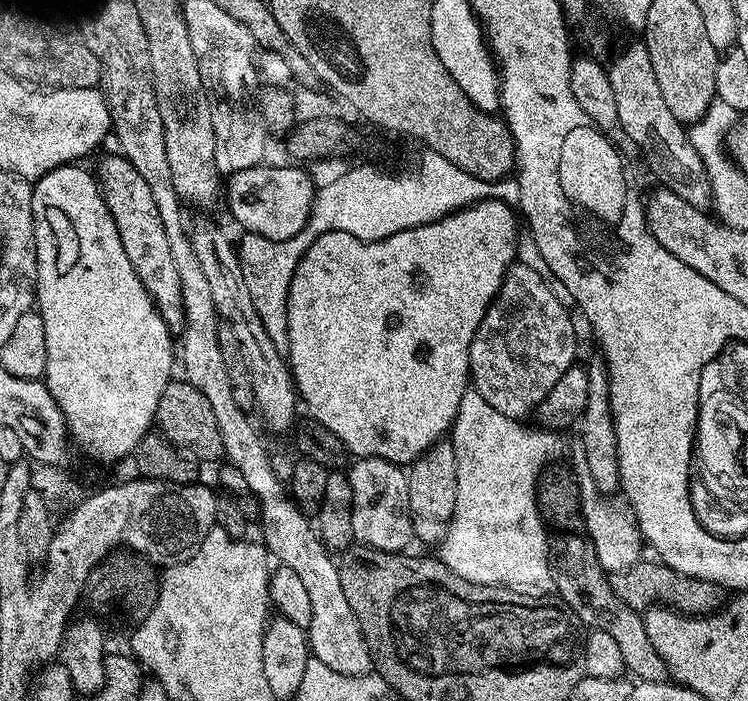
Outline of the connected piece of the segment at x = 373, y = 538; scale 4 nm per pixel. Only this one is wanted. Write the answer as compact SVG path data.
M365 456L351 461L352 469L346 475L350 482L350 490L354 490L352 503L352 521L354 537L365 548L377 548L383 552L404 552L408 543L413 543L412 518L408 511L408 478L409 473L401 465L391 464L382 458Z

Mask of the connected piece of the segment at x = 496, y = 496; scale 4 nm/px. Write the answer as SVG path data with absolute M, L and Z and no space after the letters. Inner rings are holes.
M468 387L462 394L462 402L458 402L458 414L455 422L452 423L450 433L450 443L454 446L456 473L458 474L458 498L454 502L454 514L448 524L448 532L439 545L438 556L449 570L458 574L458 578L466 578L466 582L471 584L490 586L491 588L505 588L506 585L510 584L513 587L513 592L527 592L529 596L547 597L554 588L554 564L551 559L548 561L548 532L544 529L545 517L542 515L542 509L538 503L538 485L548 460L558 459L564 452L564 444L560 441L561 433L559 431L543 430L538 426L523 428L524 426L523 423L506 418L506 414L498 414L498 410L494 410L494 406L490 406L490 402L486 402L486 398L482 398L482 394L478 394L475 387Z

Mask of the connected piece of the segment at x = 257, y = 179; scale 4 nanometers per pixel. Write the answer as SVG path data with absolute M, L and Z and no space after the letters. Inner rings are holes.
M257 166L250 170L235 172L230 177L226 184L228 208L244 232L262 234L262 238L271 240L289 240L306 226L316 197L317 185L312 184L311 178L303 172L303 167L264 167Z

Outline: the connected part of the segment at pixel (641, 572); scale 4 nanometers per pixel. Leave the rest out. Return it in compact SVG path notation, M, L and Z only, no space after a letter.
M641 562L630 566L630 570L622 570L611 577L612 588L618 594L626 606L630 606L635 612L643 614L646 609L656 606L674 608L686 616L710 616L725 603L726 590L721 584L695 580L684 576L672 568L659 562L647 564Z

